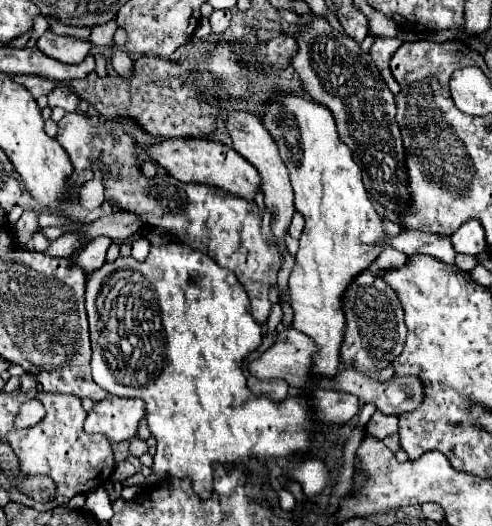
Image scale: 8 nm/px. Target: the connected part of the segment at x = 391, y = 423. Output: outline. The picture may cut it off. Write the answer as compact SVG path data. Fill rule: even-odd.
M375 412L371 420L365 424L365 434L373 436L377 440L383 440L385 436L391 436L397 432L397 416L385 416L381 412Z

